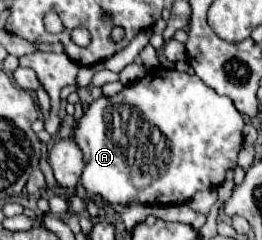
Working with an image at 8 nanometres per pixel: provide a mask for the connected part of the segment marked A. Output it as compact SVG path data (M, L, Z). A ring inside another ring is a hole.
M156 67L140 81L126 85L118 95L100 97L88 105L82 117L76 119L72 139L84 155L84 171L80 183L88 195L100 195L108 203L146 203L146 205L176 205L192 199L196 191L214 189L224 181L228 169L236 167L236 157L242 147L244 117L238 113L230 97L218 95L198 75L180 73L174 69ZM144 165L156 165L158 175L146 187L134 185L134 171Z

